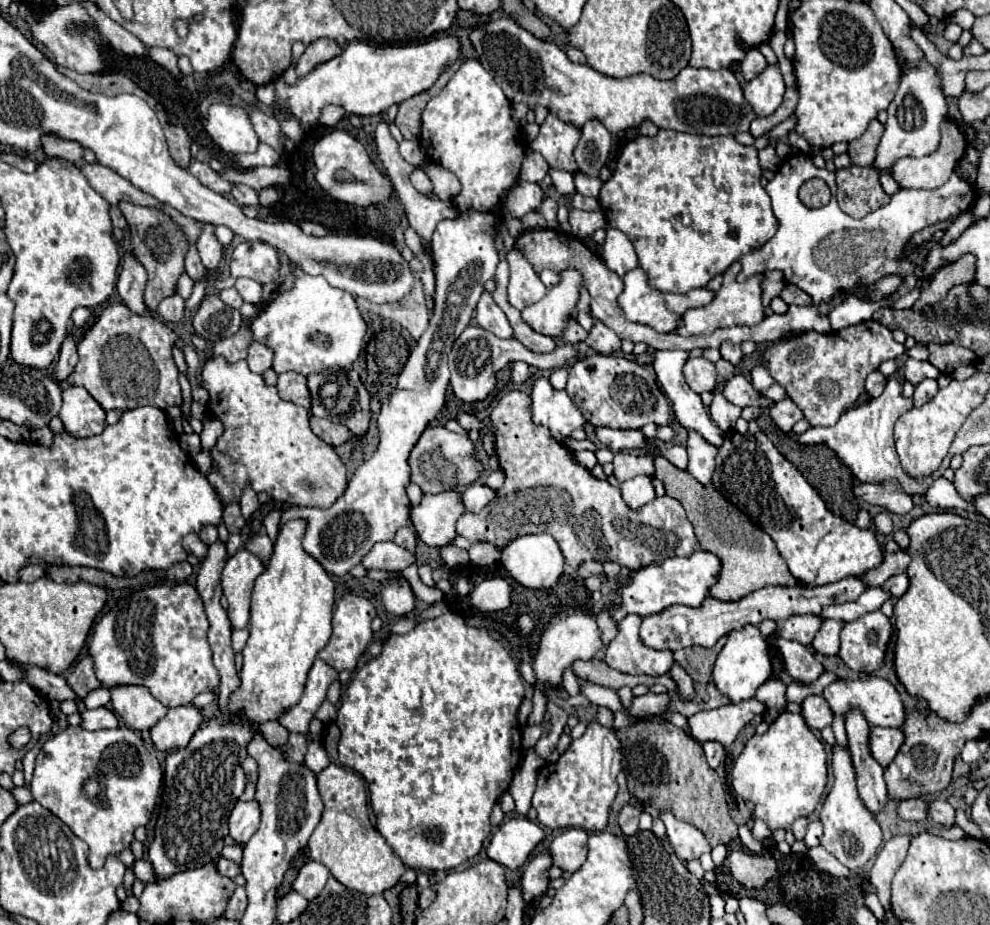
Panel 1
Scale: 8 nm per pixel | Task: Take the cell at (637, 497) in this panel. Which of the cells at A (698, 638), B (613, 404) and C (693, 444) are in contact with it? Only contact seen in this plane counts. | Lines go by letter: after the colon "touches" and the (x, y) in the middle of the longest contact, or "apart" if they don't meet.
A: apart
B: apart
C: apart

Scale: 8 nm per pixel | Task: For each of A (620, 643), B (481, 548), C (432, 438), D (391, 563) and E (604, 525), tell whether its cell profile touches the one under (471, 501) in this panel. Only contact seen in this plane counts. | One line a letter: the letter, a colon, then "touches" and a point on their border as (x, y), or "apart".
A: apart
B: apart
C: touches (468, 485)
D: apart
E: touches (483, 507)

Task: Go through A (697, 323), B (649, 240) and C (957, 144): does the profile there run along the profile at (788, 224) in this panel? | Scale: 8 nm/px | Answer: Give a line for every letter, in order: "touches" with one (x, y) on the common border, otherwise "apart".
A: touches (746, 278)
B: touches (776, 221)
C: touches (929, 189)

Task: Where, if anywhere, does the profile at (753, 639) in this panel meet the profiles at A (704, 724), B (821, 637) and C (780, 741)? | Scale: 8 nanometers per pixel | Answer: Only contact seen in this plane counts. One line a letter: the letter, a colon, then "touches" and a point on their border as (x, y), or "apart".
A: touches (742, 700)
B: apart
C: apart

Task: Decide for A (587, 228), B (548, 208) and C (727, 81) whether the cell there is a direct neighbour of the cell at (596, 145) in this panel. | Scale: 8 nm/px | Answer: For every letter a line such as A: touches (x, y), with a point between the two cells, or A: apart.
A: apart
B: apart
C: touches (602, 123)

